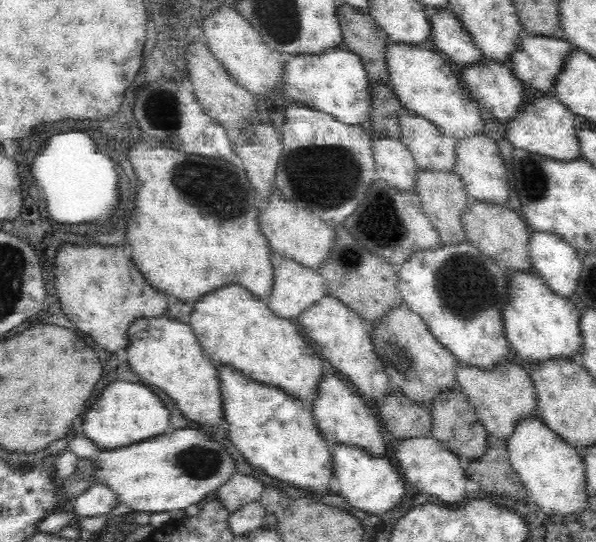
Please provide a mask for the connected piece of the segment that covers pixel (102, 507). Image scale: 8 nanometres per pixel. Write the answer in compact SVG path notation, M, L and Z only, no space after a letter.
M96 483L75 499L70 506L77 519L105 515L121 504L119 495L115 494L106 483Z

